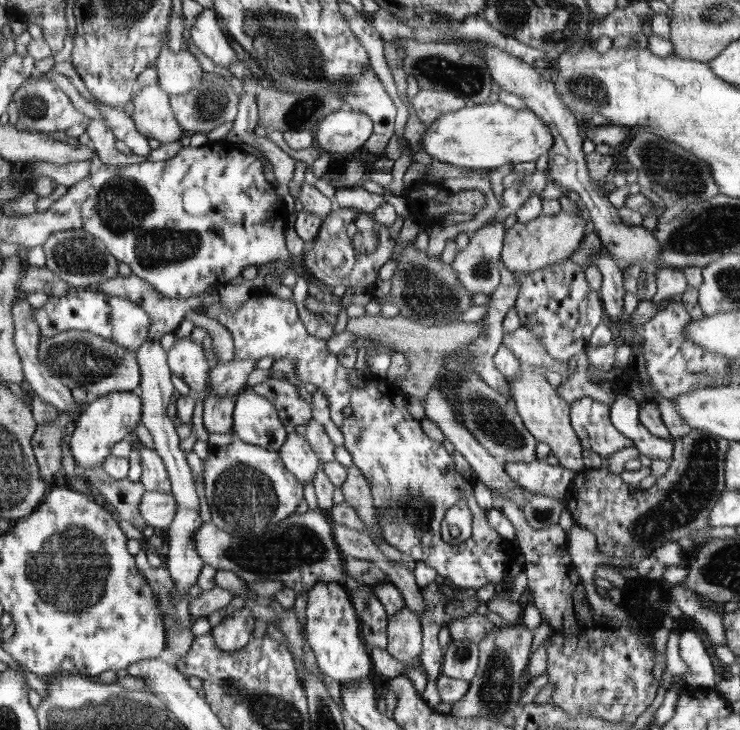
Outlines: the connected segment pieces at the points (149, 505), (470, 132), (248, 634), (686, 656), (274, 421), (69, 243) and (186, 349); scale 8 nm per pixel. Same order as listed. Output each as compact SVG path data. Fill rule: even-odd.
M145 491L139 509L148 526L167 529L177 514L177 500L173 493Z
M496 102L466 104L462 110L444 114L422 136L424 152L438 162L464 166L473 171L477 168L495 169L504 164L536 161L548 153L554 142L550 127L527 108L514 109Z
M242 608L228 615L211 630L214 642L220 650L234 652L244 648L252 638L257 613Z
M685 629L679 635L679 654L686 662L688 672L681 676L681 681L694 687L714 687L714 666L700 636Z
M249 390L236 395L232 430L235 438L266 450L279 451L288 430L269 400Z
M82 229L61 230L51 234L43 245L46 263L56 276L71 284L72 287L93 288L108 279L116 278L118 261L108 252L102 240Z
M182 336L182 338L175 337L175 344L167 353L169 369L178 378L182 378L188 384L192 395L200 397L206 391L207 382L209 382L209 372L211 371L210 362L208 362L203 346L200 343L192 341L190 336Z

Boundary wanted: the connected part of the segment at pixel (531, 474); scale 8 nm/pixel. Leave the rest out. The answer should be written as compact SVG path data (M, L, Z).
M543 459L534 462L506 462L503 468L522 489L557 499L565 496L576 477L573 470L549 464Z

